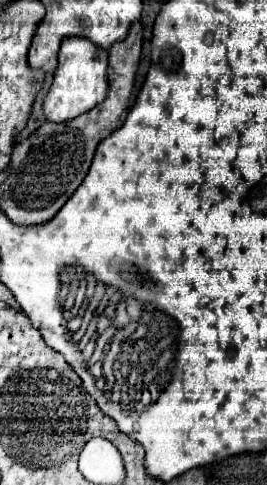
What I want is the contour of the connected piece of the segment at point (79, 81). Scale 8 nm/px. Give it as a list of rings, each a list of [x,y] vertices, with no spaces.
[[[64,38],[60,46],[58,70],[44,102],[44,114],[50,122],[66,122],[92,110],[108,94],[108,50],[98,48],[88,38]]]

